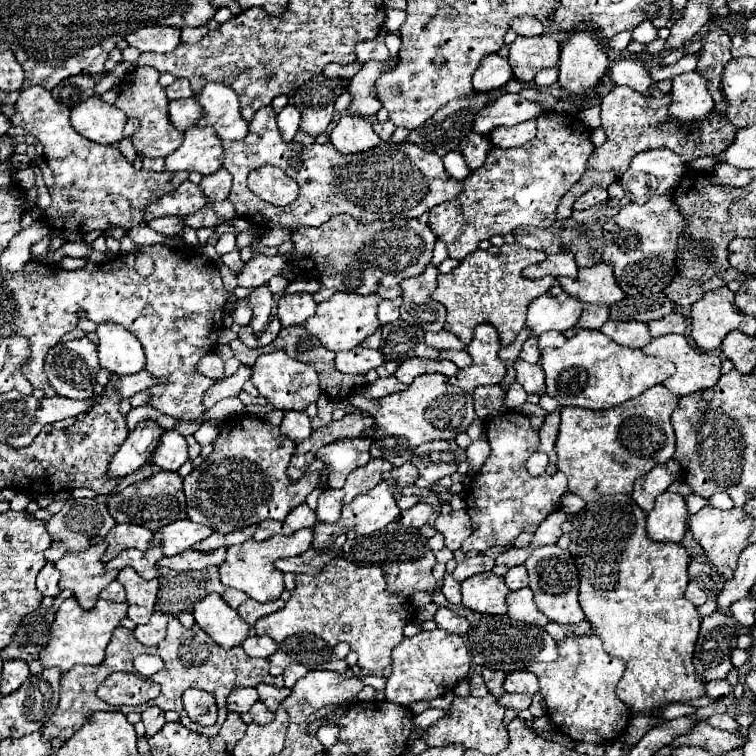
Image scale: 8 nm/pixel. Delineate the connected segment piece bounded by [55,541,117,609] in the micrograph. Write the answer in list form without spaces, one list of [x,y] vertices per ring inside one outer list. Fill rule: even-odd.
[[[105,541],[91,545],[83,553],[69,553],[55,567],[61,571],[61,589],[69,589],[83,609],[93,609],[99,593],[117,577],[117,571],[107,571],[101,555],[105,553]]]

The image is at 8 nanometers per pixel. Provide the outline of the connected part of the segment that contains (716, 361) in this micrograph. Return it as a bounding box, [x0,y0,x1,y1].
[643,335,721,397]

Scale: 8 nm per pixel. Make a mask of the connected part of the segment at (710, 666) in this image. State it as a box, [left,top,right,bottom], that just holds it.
[693,611,739,679]

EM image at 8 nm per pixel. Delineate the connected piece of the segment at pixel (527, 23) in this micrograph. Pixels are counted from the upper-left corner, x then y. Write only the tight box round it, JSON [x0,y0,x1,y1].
[509,15,545,37]

